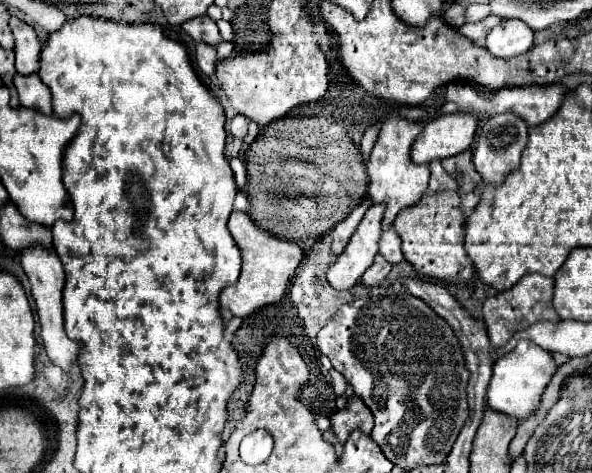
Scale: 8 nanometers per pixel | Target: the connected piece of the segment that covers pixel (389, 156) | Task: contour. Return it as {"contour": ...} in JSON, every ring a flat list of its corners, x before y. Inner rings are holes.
{"contour":[[392,113,388,117,388,121,382,123,378,141,370,153,370,159,366,163,368,167,368,175,370,175,370,187,368,187,368,195,372,199,374,205,382,203,386,207,384,211,384,219,382,219,382,227,390,227,396,219,396,215,406,209,412,207,414,203,420,201,420,195,424,195,428,191,428,181,430,181,430,169,428,165,414,165,410,161,410,147,416,139,416,135,422,131,420,123,408,121,404,117,398,117,396,113]]}

